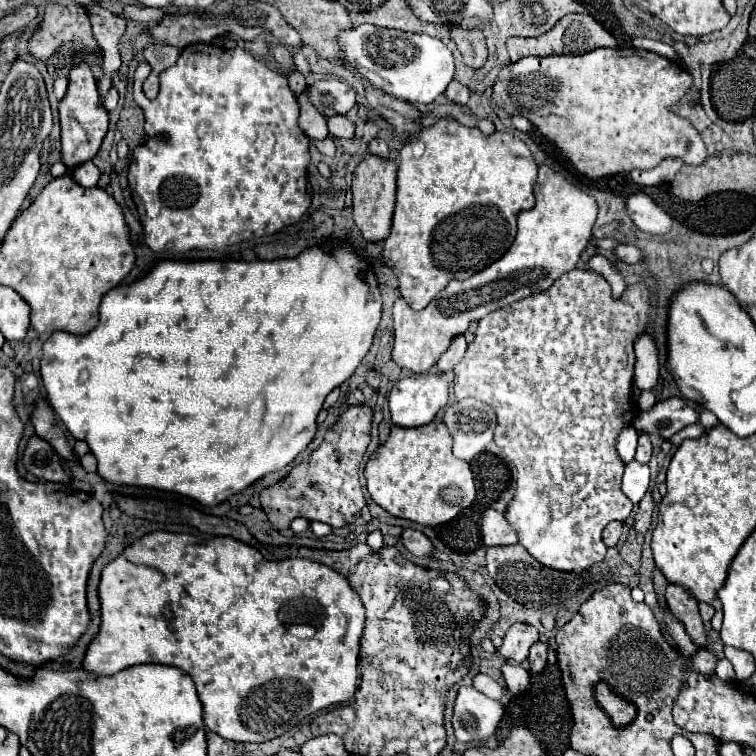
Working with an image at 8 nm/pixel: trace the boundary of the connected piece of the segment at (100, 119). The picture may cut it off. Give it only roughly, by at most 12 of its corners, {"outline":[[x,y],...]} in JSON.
{"outline":[[91,68],[69,72],[59,103],[61,161],[93,159],[109,117]]}

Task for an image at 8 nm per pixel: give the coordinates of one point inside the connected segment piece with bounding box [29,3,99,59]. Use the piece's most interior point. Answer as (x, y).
(70, 23)

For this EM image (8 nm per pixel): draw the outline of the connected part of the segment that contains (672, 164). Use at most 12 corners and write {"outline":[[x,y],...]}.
{"outline":[[665,159],[655,169],[631,171],[641,187],[671,181],[683,159]]}

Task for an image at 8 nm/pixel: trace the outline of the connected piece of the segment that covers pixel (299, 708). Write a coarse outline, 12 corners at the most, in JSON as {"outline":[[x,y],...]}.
{"outline":[[153,531],[81,667],[185,671],[275,739],[357,691],[365,609],[309,559]]}

